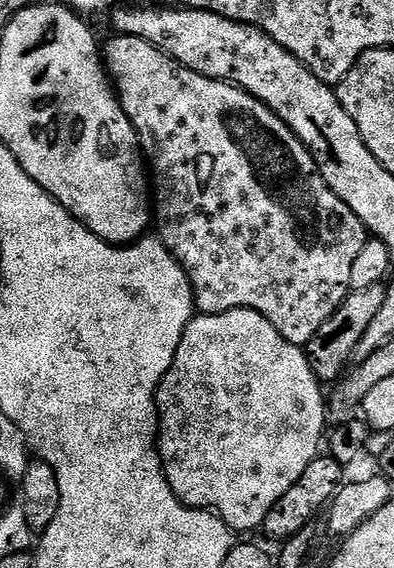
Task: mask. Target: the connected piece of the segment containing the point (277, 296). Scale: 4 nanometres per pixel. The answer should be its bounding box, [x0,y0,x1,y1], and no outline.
[105,35,369,346]

